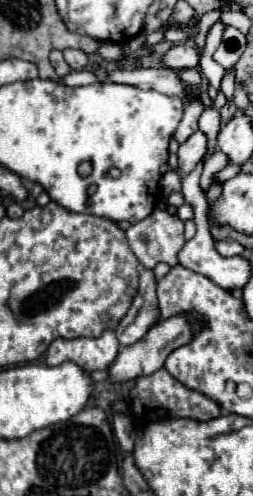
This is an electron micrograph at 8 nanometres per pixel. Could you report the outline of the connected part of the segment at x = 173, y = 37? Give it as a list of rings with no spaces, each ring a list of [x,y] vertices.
[[[197,27],[195,29],[183,29],[183,31],[165,31],[165,41],[169,43],[185,43],[187,37],[195,37],[197,35]]]

